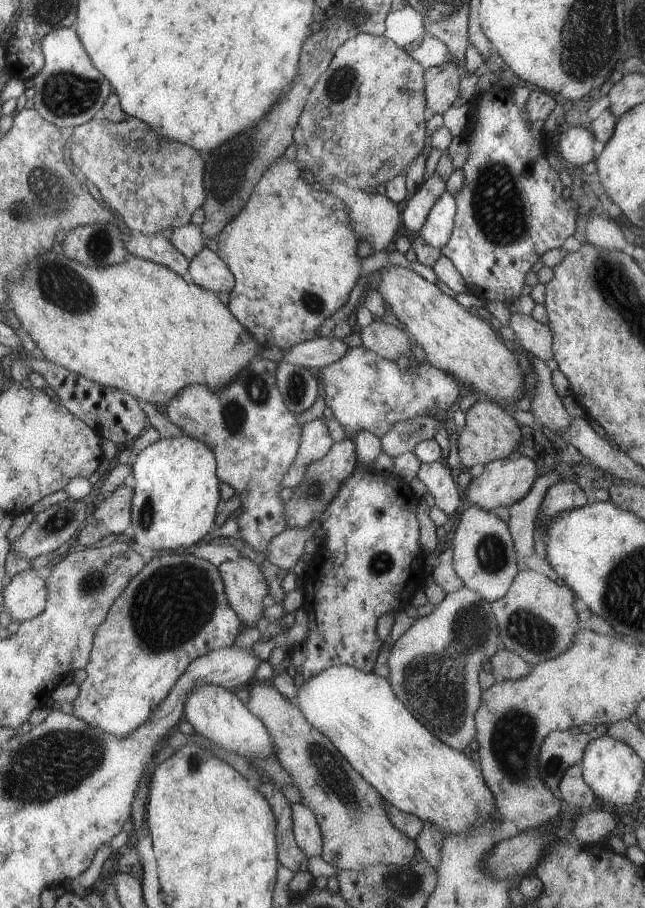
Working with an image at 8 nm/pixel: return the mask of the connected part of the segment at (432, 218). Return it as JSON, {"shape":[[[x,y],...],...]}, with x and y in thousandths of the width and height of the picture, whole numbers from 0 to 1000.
{"shape":[[[691,210],[667,230],[651,254],[651,260],[671,272],[688,271],[699,261],[709,225],[705,217]]]}

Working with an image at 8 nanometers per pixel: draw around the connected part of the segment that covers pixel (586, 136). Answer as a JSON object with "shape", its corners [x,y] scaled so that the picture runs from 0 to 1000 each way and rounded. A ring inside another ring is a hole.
{"shape":[[[885,140],[870,148],[867,154],[868,174],[891,184],[909,182],[926,172],[922,150],[910,141]]]}

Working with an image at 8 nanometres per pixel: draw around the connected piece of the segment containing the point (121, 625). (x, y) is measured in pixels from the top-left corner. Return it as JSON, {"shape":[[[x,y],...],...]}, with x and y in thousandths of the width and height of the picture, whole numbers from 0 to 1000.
{"shape":[[[264,608],[259,611],[242,612],[225,620],[223,626],[198,642],[192,652],[177,662],[171,669],[161,685],[149,695],[147,706],[141,714],[136,731],[132,733],[135,740],[133,747],[122,756],[122,765],[115,771],[115,782],[110,784],[124,793],[135,795],[140,800],[158,803],[166,807],[178,808],[184,812],[194,812],[202,808],[211,801],[223,797],[229,793],[231,786],[260,767],[262,760],[268,753],[278,749],[279,743],[291,736],[291,732],[305,725],[316,722],[335,715],[358,713],[366,702],[375,694],[377,685],[360,672],[352,660],[346,637],[343,635],[340,626],[327,619],[305,613],[302,610],[274,611]]]}

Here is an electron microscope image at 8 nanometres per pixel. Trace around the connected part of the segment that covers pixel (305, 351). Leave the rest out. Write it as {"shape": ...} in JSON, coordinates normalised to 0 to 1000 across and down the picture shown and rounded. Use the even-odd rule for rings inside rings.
{"shape":[[[516,368],[487,371],[453,381],[437,398],[485,409],[527,396],[544,383]]]}

